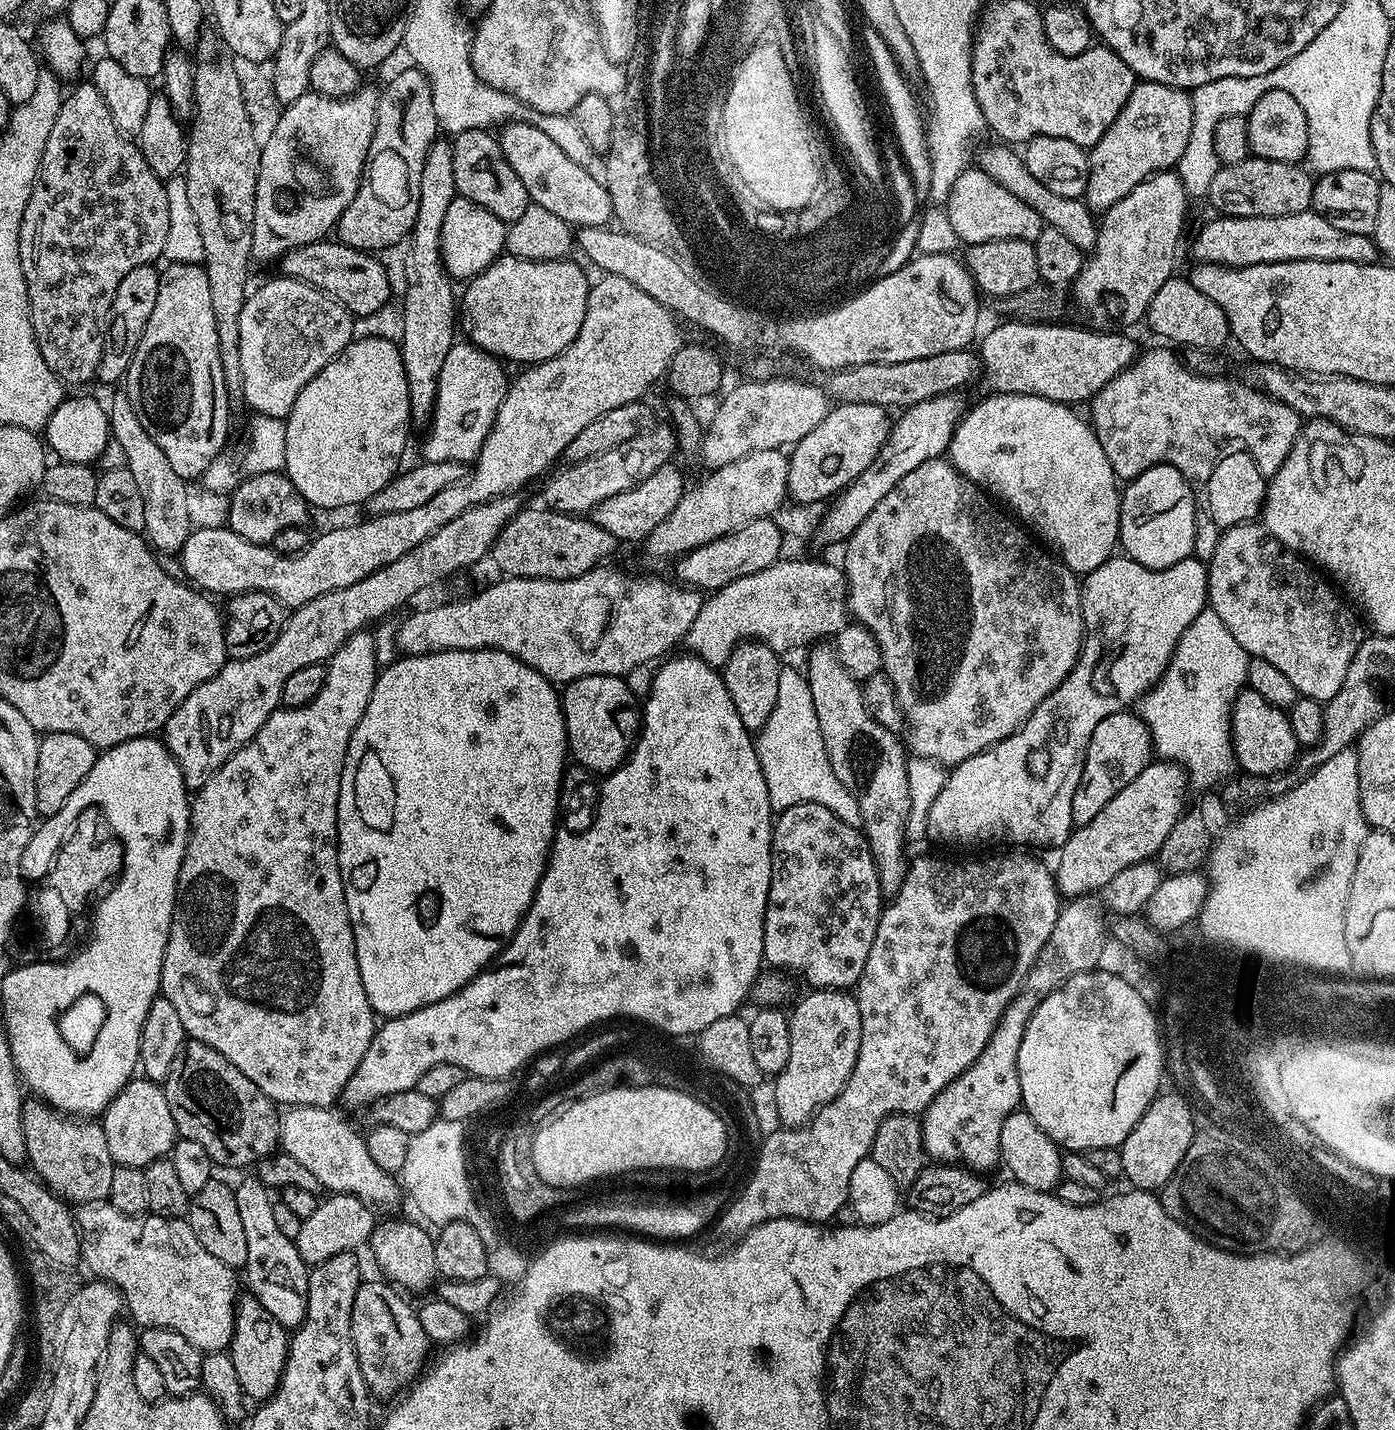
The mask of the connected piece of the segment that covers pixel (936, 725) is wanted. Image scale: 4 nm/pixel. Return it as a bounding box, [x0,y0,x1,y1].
[842,458,1084,766]

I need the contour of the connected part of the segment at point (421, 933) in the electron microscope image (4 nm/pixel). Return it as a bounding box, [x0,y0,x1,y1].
[336,648,570,1018]

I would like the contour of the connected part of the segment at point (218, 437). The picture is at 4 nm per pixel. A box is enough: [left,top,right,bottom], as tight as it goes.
[126,263,228,482]

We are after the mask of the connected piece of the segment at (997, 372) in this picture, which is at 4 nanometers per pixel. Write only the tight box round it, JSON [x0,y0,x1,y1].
[978,318,1138,406]

